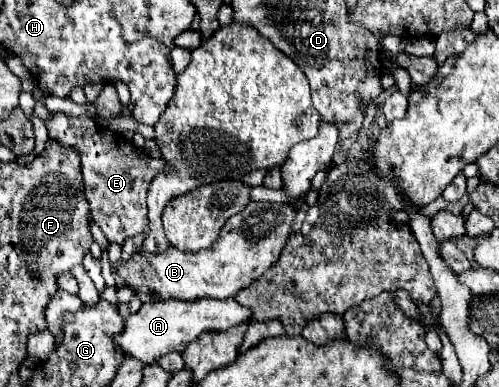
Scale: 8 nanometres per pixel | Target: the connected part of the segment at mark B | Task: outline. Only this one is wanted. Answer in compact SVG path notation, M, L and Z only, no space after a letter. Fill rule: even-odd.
M250 202L242 212L224 224L218 240L208 250L196 254L168 248L160 254L136 252L128 262L118 262L116 272L122 276L124 284L136 292L142 302L148 302L150 296L168 300L200 300L200 298L218 298L226 300L236 296L242 288L258 280L280 256L288 234L292 232L296 212L288 212L284 204L270 202ZM242 230L248 230L248 238Z

